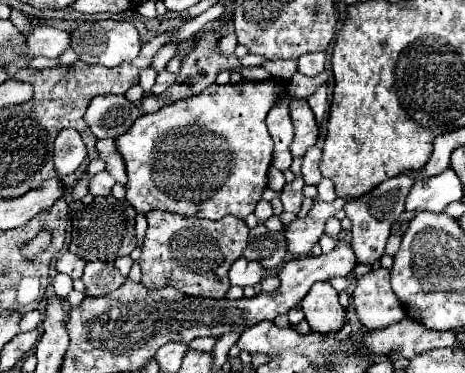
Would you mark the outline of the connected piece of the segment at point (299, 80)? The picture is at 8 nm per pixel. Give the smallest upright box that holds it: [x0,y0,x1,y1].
[287,71,328,97]

